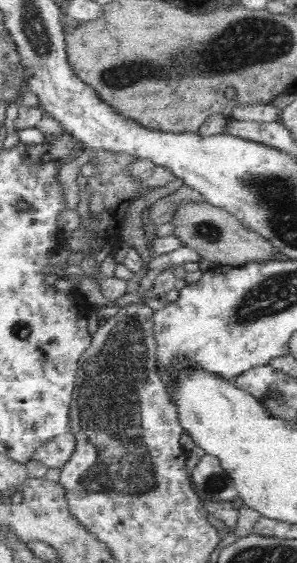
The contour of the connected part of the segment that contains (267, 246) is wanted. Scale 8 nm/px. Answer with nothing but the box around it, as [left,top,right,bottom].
[171,202,278,266]

